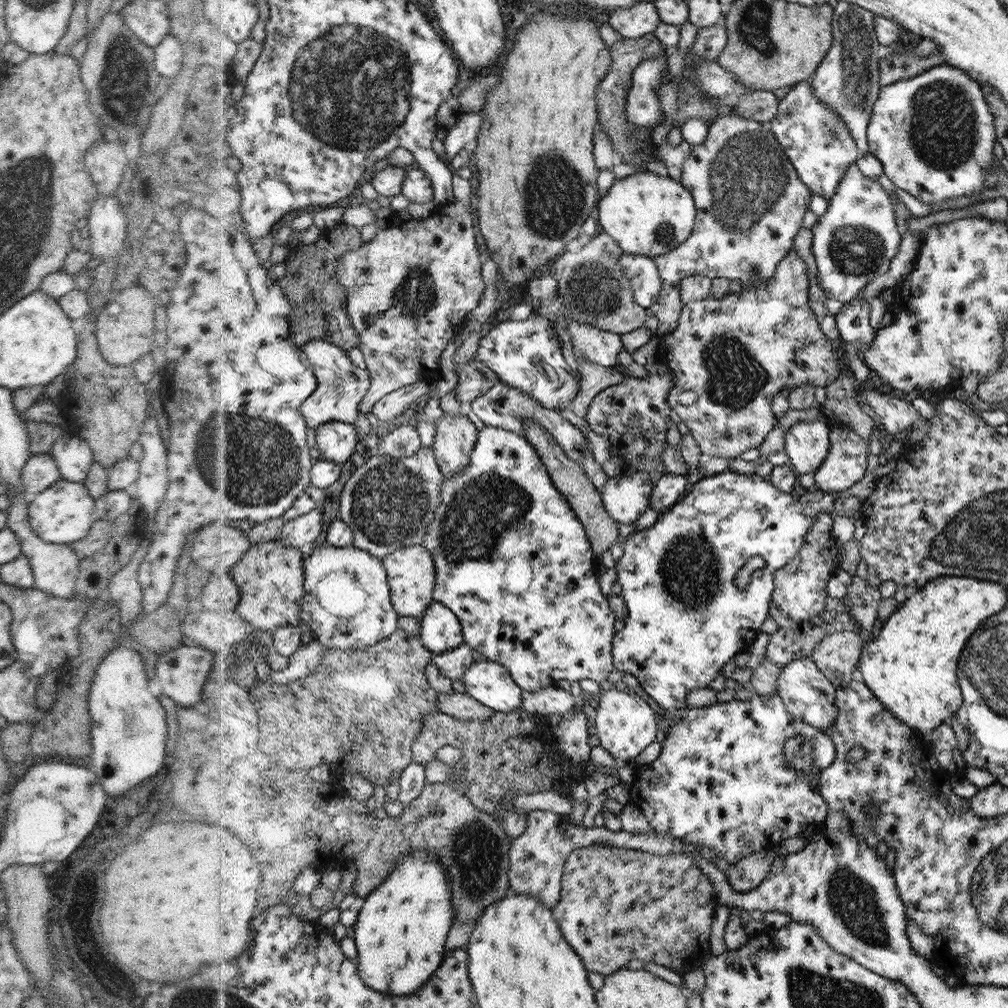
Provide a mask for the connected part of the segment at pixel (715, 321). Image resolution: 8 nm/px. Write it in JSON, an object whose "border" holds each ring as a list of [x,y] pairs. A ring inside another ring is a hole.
{"border":[[[792,251],[779,263],[775,276],[767,282],[761,282],[760,285],[754,287],[744,286],[743,292],[738,294],[730,292],[722,300],[716,300],[710,296],[705,300],[680,305],[678,328],[668,337],[661,340],[666,343],[666,364],[673,370],[675,377],[678,379],[676,387],[672,387],[672,393],[668,394],[668,402],[671,403],[672,410],[676,411],[678,419],[690,429],[689,434],[696,439],[701,454],[731,459],[741,457],[742,452],[748,450],[748,448],[759,448],[764,444],[764,440],[766,440],[766,436],[770,434],[770,431],[774,430],[776,426],[780,426],[780,418],[776,417],[776,398],[780,398],[780,394],[784,394],[784,390],[790,392],[796,390],[796,387],[800,385],[810,385],[812,388],[814,386],[826,388],[828,383],[832,383],[838,377],[840,371],[844,371],[838,366],[836,356],[834,356],[832,346],[830,346],[830,340],[824,338],[818,320],[810,320],[812,312],[808,310],[808,286],[807,265],[802,258],[797,257],[796,253]]]}

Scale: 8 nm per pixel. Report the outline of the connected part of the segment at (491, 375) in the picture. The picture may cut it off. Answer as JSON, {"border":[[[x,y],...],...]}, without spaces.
{"border":[[[480,358],[470,359],[468,364],[460,365],[456,371],[461,377],[456,388],[460,404],[470,405],[476,398],[486,395],[499,381],[499,376],[480,361]]]}

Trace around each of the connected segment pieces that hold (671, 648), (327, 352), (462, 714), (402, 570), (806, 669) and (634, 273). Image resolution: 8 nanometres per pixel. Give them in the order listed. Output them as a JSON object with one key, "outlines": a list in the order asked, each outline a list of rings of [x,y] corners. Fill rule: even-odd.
{"outlines":[[[[728,470],[714,476],[706,476],[699,481],[692,481],[686,494],[674,503],[668,510],[660,513],[654,525],[644,528],[643,530],[631,533],[622,540],[624,553],[615,564],[618,571],[618,583],[622,587],[621,597],[624,599],[628,609],[628,617],[625,619],[626,625],[620,631],[616,631],[614,644],[614,665],[619,671],[633,674],[639,681],[644,692],[652,698],[653,702],[660,705],[667,712],[681,709],[682,714],[687,710],[686,696],[692,690],[708,687],[708,684],[718,676],[720,668],[732,660],[738,653],[742,653],[751,647],[756,640],[756,632],[758,630],[744,630],[744,628],[760,628],[762,622],[768,618],[768,606],[772,600],[772,592],[774,592],[774,573],[780,568],[784,568],[800,550],[806,530],[812,526],[812,516],[818,512],[832,512],[834,510],[834,502],[837,499],[837,493],[822,491],[819,489],[811,489],[804,492],[800,498],[793,498],[790,493],[780,491],[774,483],[767,478],[760,477],[756,473],[740,474],[736,471]],[[752,556],[762,556],[766,562],[766,568],[754,570],[751,574],[750,584],[746,587],[736,587],[734,578],[746,562]]],[[[326,340],[310,342],[303,349],[313,362],[316,374],[319,376],[319,389],[302,409],[308,426],[317,430],[320,426],[334,421],[356,424],[360,418],[361,403],[372,388],[373,380],[369,370],[360,368],[350,358],[349,351]]],[[[439,692],[438,699],[440,699],[442,712],[467,721],[487,722],[493,719],[496,713],[495,710],[484,706],[468,693],[450,692],[450,694],[444,694],[444,692]]],[[[423,544],[402,548],[383,559],[389,572],[389,582],[396,610],[402,617],[422,618],[435,601],[437,566],[432,550]]],[[[811,656],[800,657],[781,667],[778,675],[777,694],[787,707],[787,710],[802,722],[828,732],[835,726],[838,707],[836,707],[836,686],[831,679],[812,661]]],[[[622,253],[618,262],[619,266],[623,268],[623,274],[631,280],[635,290],[636,303],[644,309],[652,307],[658,301],[662,289],[659,270],[652,258]]]]}

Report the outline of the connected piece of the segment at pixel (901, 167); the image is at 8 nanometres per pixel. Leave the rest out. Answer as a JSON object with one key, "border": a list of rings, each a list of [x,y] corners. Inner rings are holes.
{"border":[[[938,65],[914,78],[899,80],[884,86],[868,124],[869,152],[882,163],[882,172],[896,187],[902,188],[924,203],[942,206],[943,202],[959,196],[972,196],[984,191],[984,177],[992,162],[995,116],[987,104],[983,87],[970,74],[956,66]]]}

